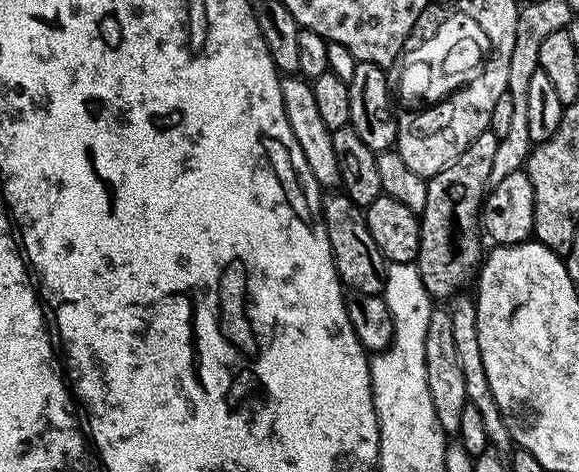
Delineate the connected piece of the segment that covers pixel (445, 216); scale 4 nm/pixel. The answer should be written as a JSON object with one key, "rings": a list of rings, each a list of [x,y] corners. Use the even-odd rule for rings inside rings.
{"rings":[[[492,130],[478,133],[470,145],[457,159],[446,169],[442,169],[428,179],[428,192],[426,193],[426,209],[419,212],[420,217],[420,258],[418,266],[422,285],[432,295],[433,300],[445,301],[461,294],[464,286],[471,284],[477,278],[482,262],[482,250],[480,251],[480,235],[482,237],[481,208],[484,205],[486,192],[489,190],[490,169],[494,169],[494,153],[498,153],[500,136]]]}

